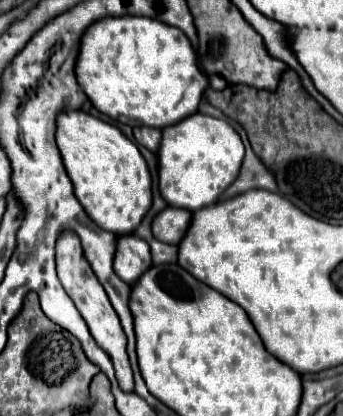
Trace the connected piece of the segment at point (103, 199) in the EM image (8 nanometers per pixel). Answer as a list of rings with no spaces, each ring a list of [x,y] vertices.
[[[62,111],[58,115],[56,143],[60,145],[60,153],[62,153],[68,177],[74,183],[74,193],[78,201],[84,205],[84,209],[88,211],[90,219],[96,221],[96,225],[102,227],[104,231],[114,233],[116,237],[132,235],[152,207],[152,175],[138,147],[118,127],[102,119],[96,119],[84,111]]]

